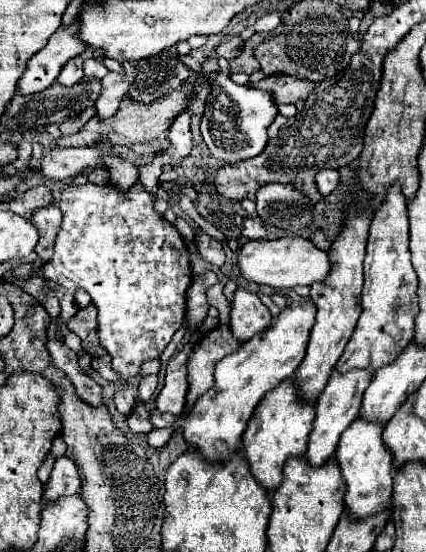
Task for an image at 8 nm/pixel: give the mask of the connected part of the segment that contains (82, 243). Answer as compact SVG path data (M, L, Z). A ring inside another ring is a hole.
M137 181L129 191L121 191L115 185L69 185L61 191L59 209L63 211L63 225L57 233L53 259L43 267L43 277L61 285L63 289L83 289L91 295L97 307L97 335L101 347L111 355L111 367L127 385L139 377L141 365L163 353L173 333L183 325L185 315L185 293L191 285L189 249L179 235L177 227L171 225L155 209L155 195L145 191L143 183Z

